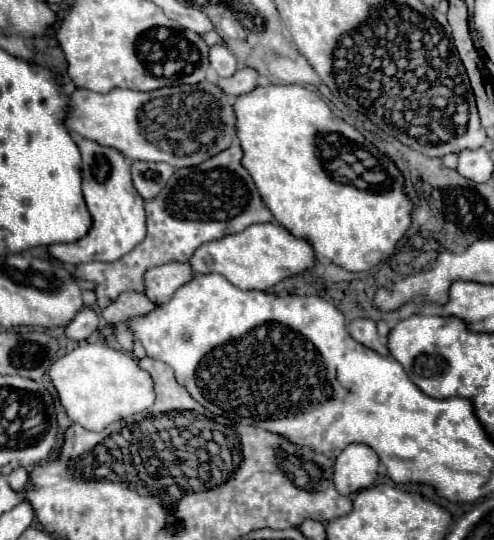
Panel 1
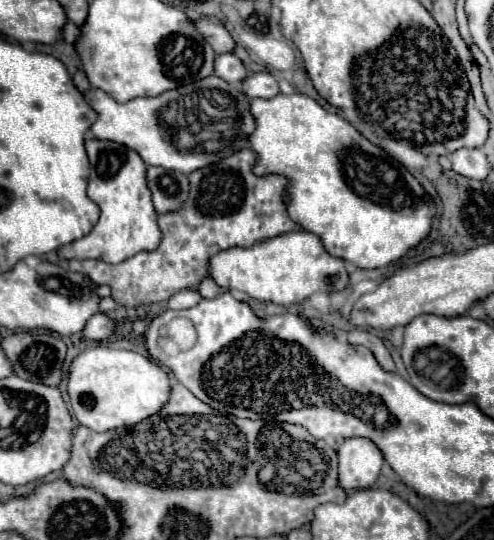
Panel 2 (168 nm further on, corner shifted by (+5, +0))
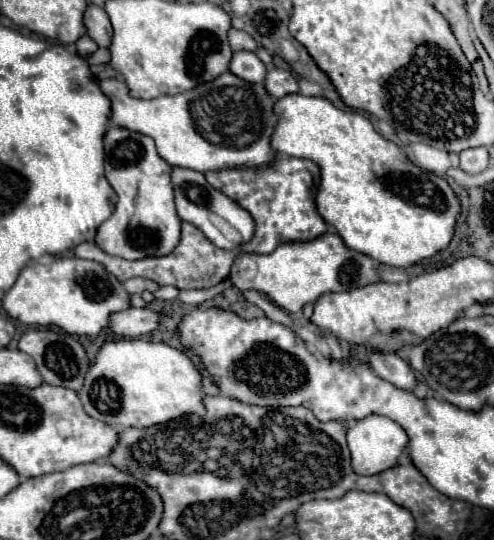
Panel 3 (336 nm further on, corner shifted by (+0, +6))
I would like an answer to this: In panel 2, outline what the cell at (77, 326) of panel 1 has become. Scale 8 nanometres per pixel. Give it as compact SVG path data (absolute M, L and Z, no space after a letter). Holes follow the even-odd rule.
M98 312L98 314L94 314L94 316L86 322L86 326L84 326L84 330L82 330L82 338L86 338L86 340L104 340L104 338L108 338L114 330L116 330L116 324L114 324L106 314Z

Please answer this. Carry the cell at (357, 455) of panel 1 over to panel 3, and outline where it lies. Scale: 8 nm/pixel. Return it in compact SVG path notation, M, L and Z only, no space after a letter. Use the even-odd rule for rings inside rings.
M367 416L363 420L357 420L349 430L347 430L347 442L349 442L349 450L351 450L351 462L353 462L353 470L357 474L363 476L371 476L371 474L379 474L383 470L389 470L397 464L401 452L407 448L409 444L409 436L407 432L395 424L393 420L385 418L385 416Z

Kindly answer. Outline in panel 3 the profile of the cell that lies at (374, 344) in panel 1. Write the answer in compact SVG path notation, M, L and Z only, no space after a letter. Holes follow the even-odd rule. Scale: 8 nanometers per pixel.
M375 352L375 354L369 354L369 362L371 362L373 372L379 378L391 382L393 386L397 386L401 390L407 390L407 392L415 390L417 376L411 370L411 366L405 360L401 360L397 354Z

